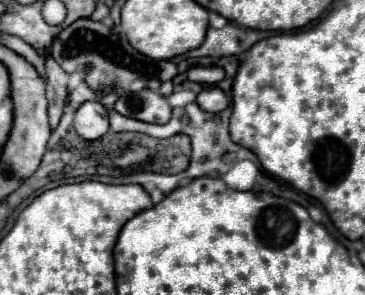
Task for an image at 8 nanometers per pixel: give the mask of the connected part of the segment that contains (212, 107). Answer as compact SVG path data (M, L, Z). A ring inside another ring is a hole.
M207 85L197 95L197 105L207 113L219 113L229 105L229 99L217 85Z

